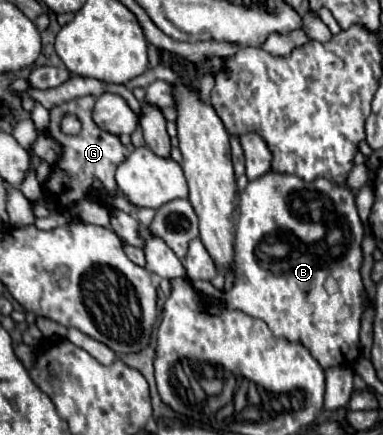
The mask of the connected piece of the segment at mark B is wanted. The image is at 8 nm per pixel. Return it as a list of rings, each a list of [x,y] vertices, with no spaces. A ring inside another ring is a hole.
[[[267,172],[249,182],[239,196],[235,236],[237,272],[233,288],[223,294],[225,308],[259,318],[275,336],[303,344],[323,368],[347,362],[353,366],[361,356],[359,326],[365,312],[365,288],[361,280],[363,236],[365,230],[357,214],[355,194],[349,188],[337,188],[337,184],[321,178],[305,182],[299,176]],[[329,280],[335,282],[333,292],[327,288]]]

